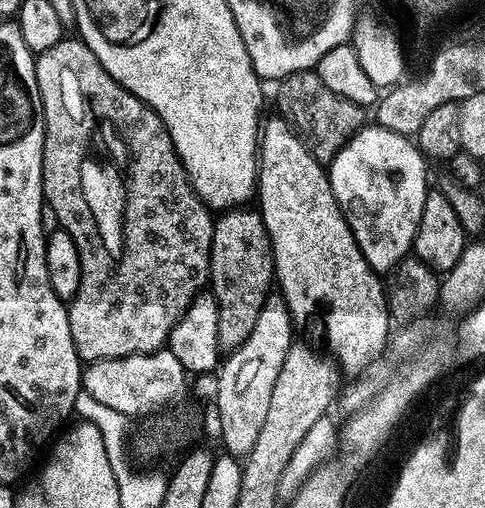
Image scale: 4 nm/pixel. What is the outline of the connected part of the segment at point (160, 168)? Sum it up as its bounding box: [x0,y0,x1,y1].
[35,39,214,363]

